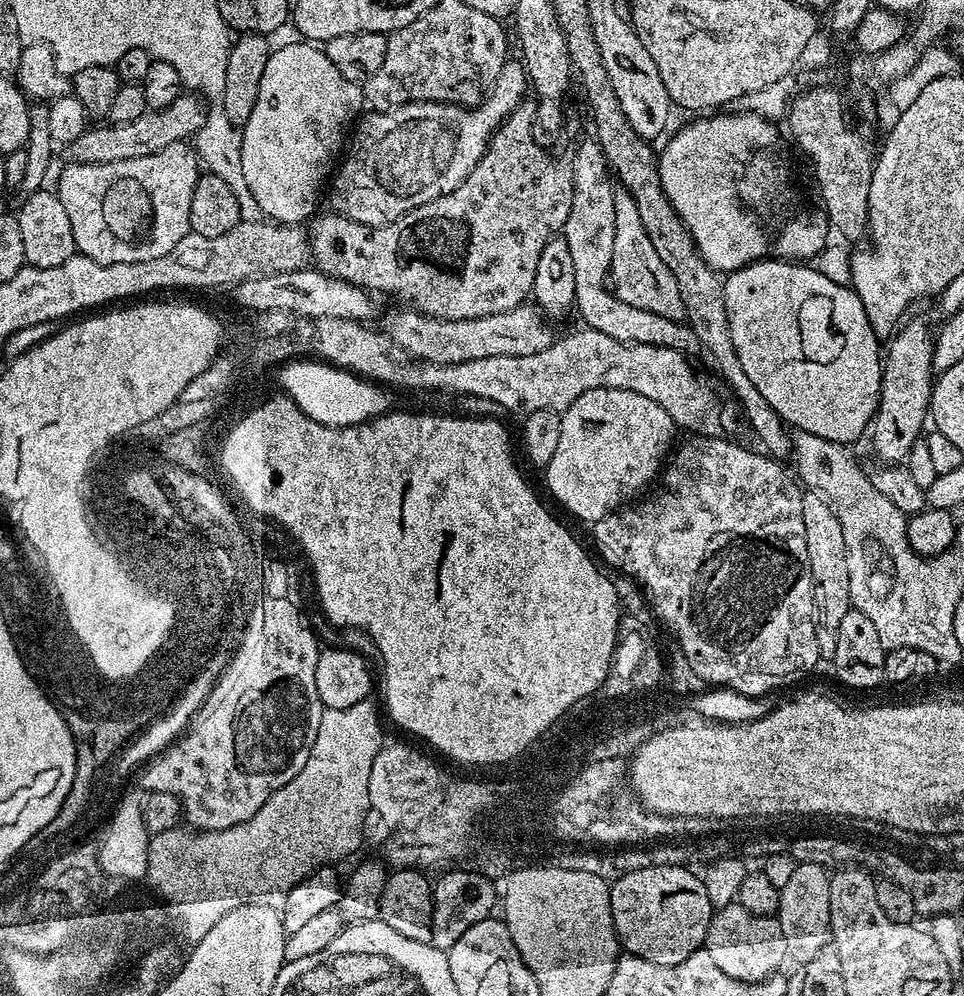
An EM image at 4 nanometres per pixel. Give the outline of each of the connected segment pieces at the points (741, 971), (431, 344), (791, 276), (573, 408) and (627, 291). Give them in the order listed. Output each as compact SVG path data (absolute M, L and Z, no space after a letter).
M729 902L719 909L708 922L708 932L704 935L703 951L710 954L714 966L722 974L739 980L764 980L777 971L780 963L785 963L784 939L775 915L752 915L740 904Z
M524 307L465 320L443 320L437 316L423 316L415 310L400 310L404 312L388 320L388 336L405 352L405 357L426 364L461 364L487 356L538 354L552 345L554 333L550 325L544 324L545 317L535 307Z
M780 258L757 260L755 264L747 264L746 267L739 268L736 272L729 272L722 285L728 334L732 348L737 354L737 362L741 364L742 370L746 372L747 378L750 378L758 394L766 398L766 402L780 415L785 425L801 432L809 432L818 438L831 440L832 443L841 446L848 446L851 440L856 440L859 436L861 439L869 427L872 413L876 411L878 399L878 348L876 352L876 343L878 342L868 326L868 315L851 287L830 282L830 278L823 276L815 266L809 266L804 262L785 262Z
M585 388L583 392L573 395L568 402L568 409L561 414L560 425L556 428L552 453L544 464L544 484L548 487L549 494L570 515L595 522L621 503L620 496L631 497L631 492L651 474L652 463L660 452L660 443L668 436L670 421L666 410L662 410L658 402L650 402L650 398L634 394L634 390Z
M620 194L613 199L615 222L613 224L612 244L610 247L611 264L606 274L606 284L612 295L626 305L666 317L668 320L681 321L683 308L672 272L660 260L648 243L638 216L638 210L631 198Z

